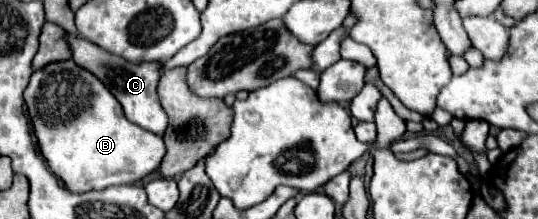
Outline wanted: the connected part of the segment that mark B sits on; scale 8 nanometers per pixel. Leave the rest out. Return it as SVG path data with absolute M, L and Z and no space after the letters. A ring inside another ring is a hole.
M74 60L46 64L42 70L36 70L30 76L24 98L36 144L48 168L70 192L134 184L158 170L166 154L162 138L126 120L114 94Z

